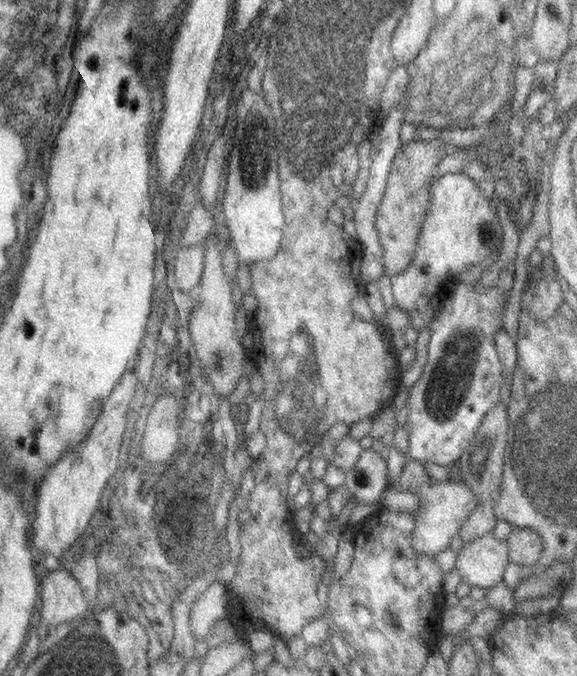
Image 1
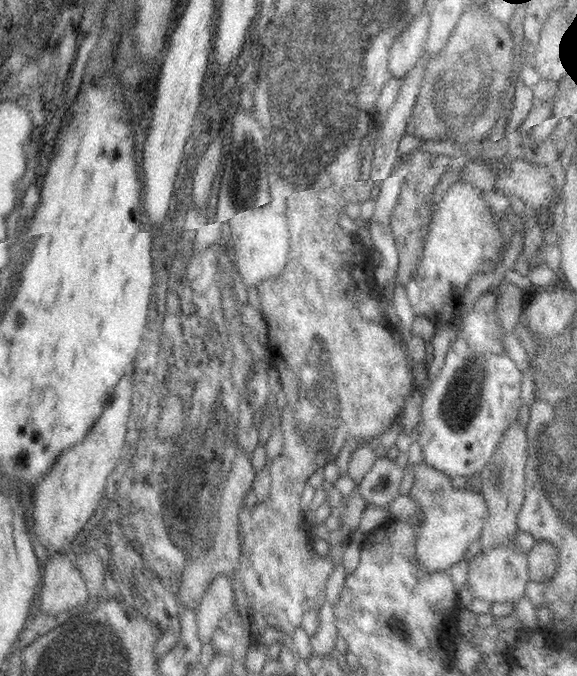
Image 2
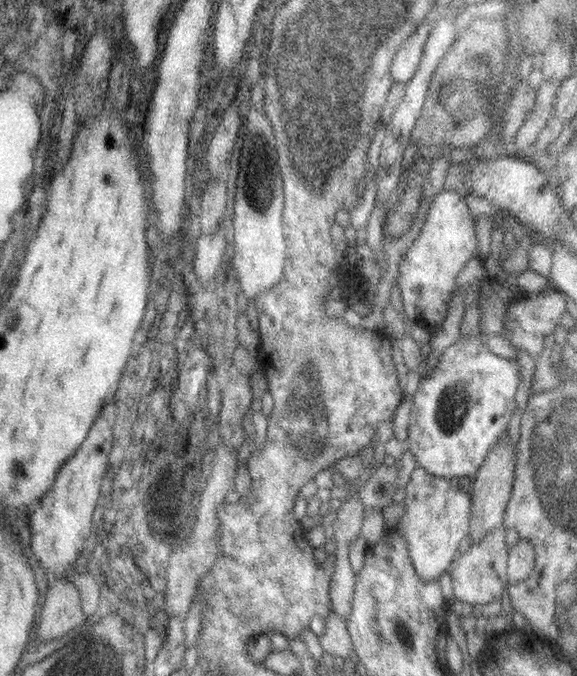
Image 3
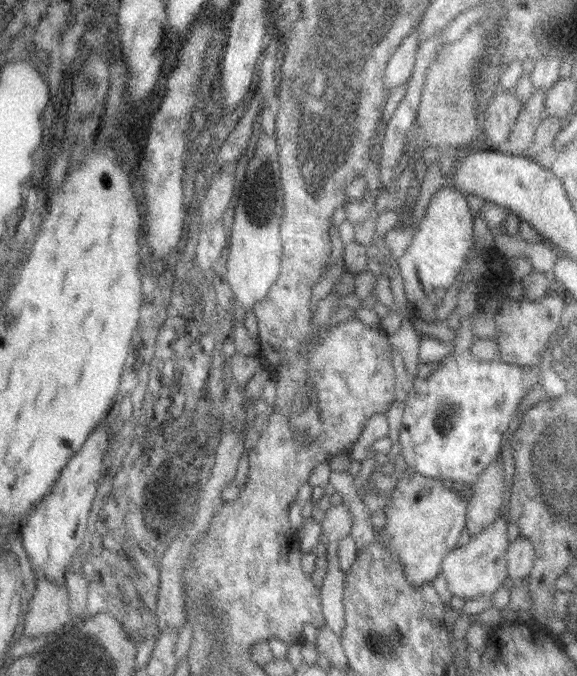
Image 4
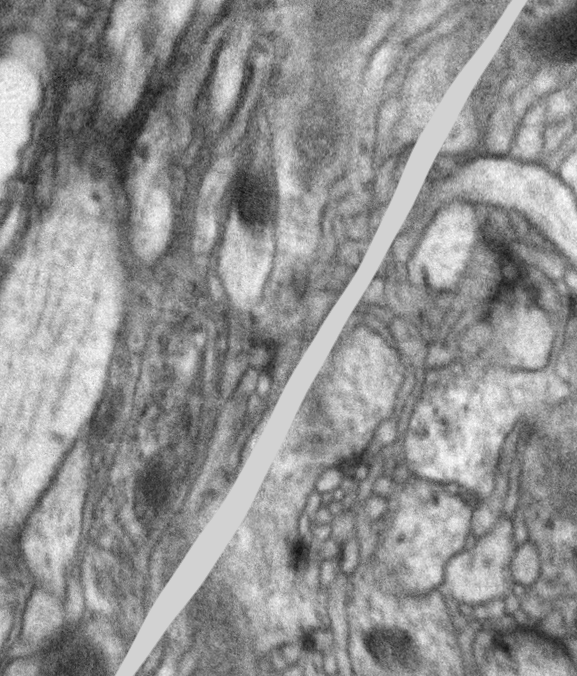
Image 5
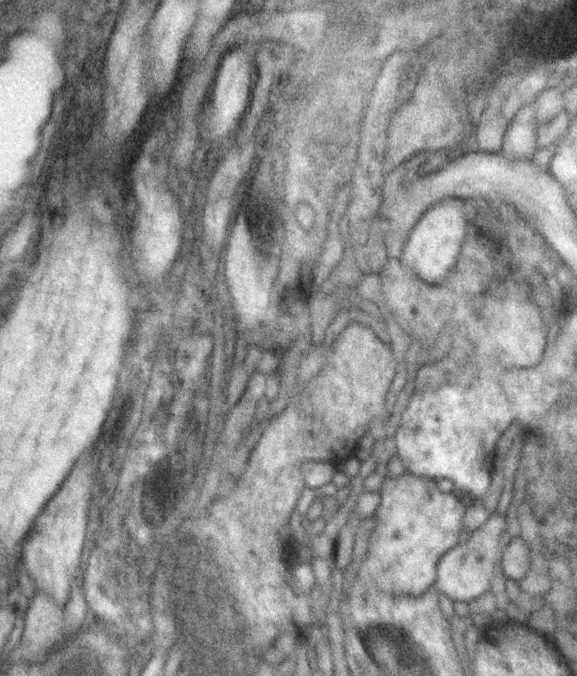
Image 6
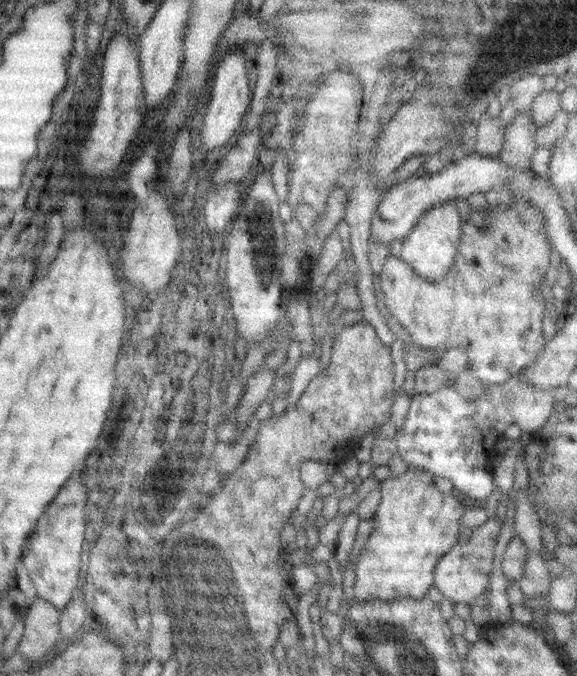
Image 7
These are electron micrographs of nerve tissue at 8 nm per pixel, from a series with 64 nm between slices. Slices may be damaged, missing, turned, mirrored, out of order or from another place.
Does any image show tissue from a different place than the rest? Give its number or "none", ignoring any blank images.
none

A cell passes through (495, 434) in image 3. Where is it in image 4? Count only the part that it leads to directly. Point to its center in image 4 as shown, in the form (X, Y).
(452, 424)

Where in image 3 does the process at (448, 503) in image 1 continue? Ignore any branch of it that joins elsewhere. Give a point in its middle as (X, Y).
(434, 519)

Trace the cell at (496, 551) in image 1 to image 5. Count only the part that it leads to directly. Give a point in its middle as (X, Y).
(481, 573)

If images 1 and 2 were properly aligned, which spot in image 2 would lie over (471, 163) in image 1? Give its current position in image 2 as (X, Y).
(485, 174)

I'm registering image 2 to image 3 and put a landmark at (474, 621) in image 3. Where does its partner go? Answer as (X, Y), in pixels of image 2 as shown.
(489, 620)

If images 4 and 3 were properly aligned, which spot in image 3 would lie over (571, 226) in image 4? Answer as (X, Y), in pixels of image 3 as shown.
(567, 232)

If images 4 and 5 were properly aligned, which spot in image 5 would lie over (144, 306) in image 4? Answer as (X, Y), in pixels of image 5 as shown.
(133, 299)

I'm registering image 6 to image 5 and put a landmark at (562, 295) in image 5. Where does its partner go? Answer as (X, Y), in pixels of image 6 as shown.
(553, 289)

